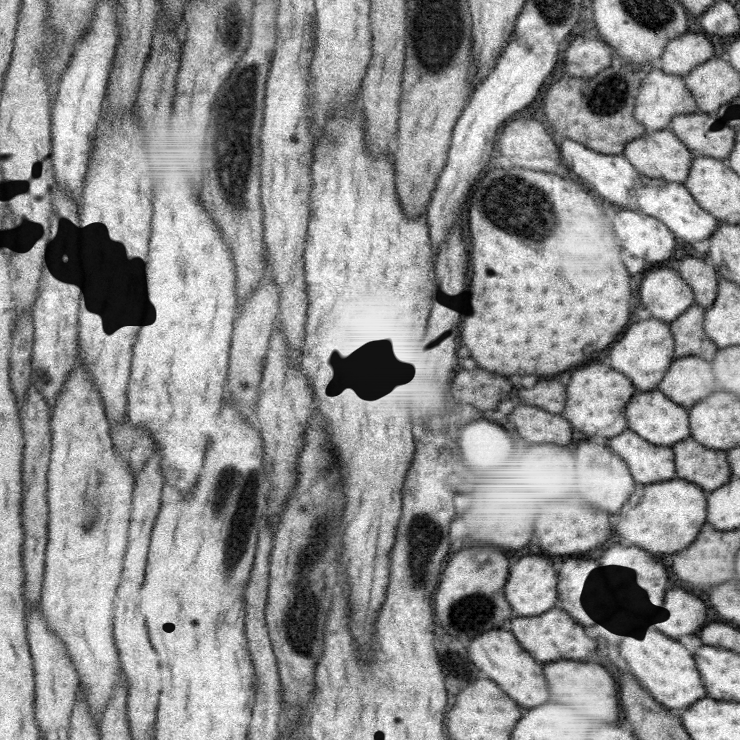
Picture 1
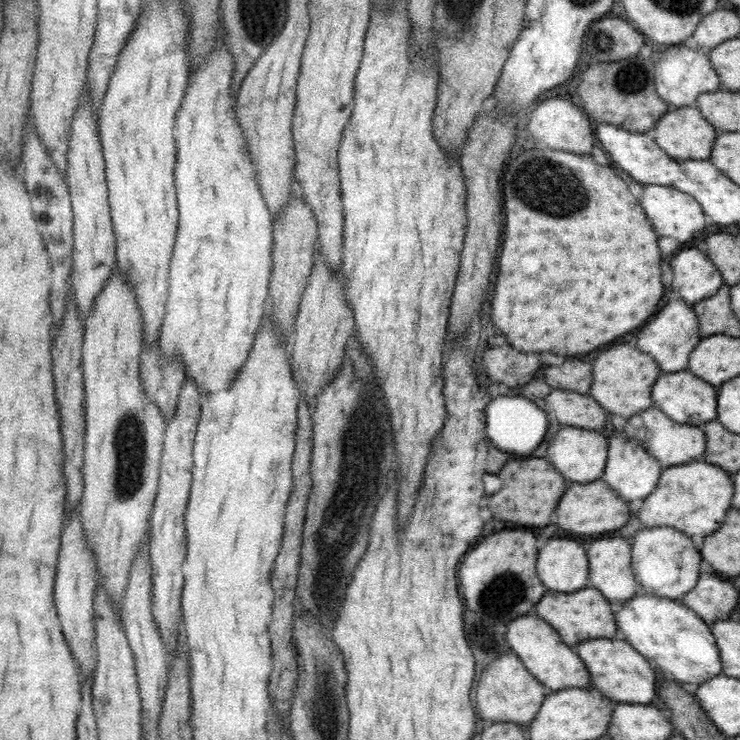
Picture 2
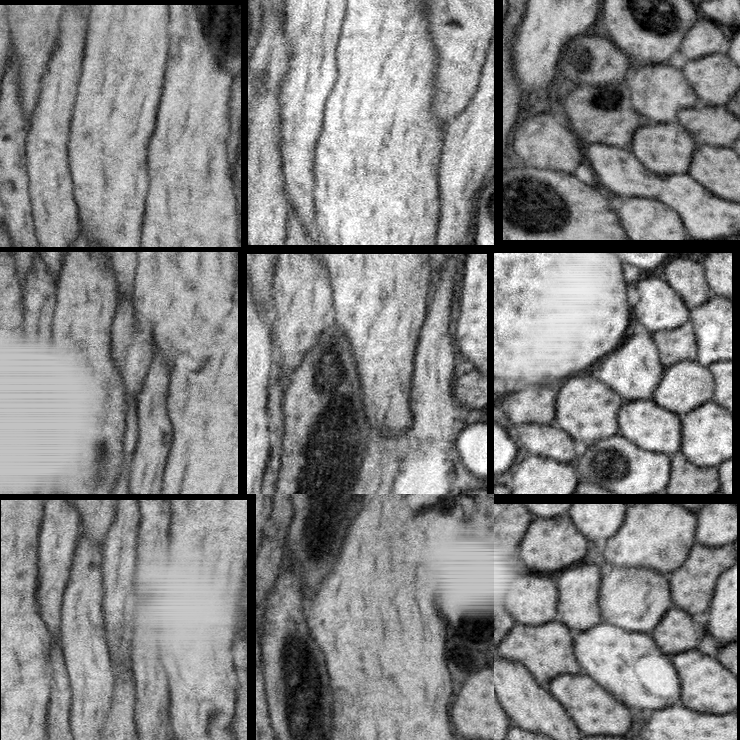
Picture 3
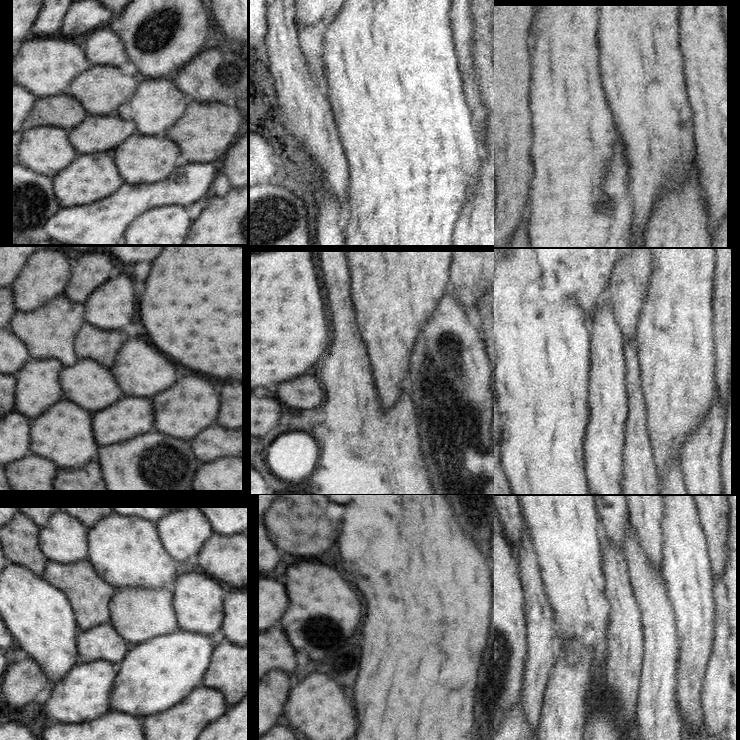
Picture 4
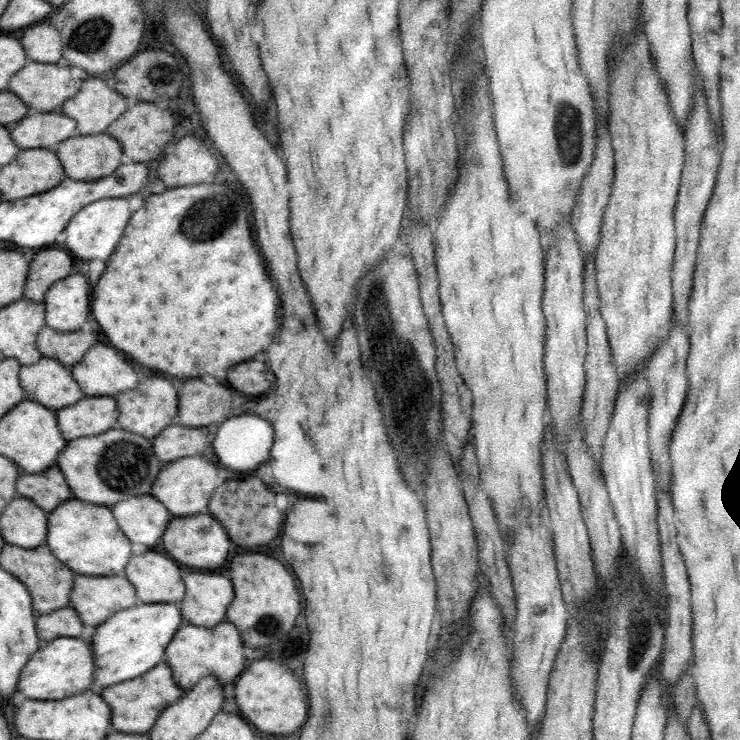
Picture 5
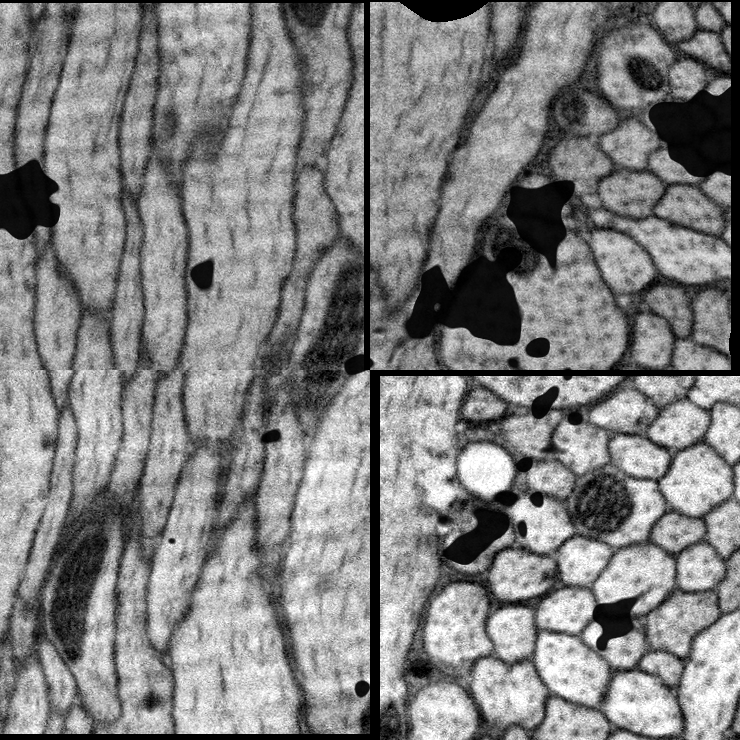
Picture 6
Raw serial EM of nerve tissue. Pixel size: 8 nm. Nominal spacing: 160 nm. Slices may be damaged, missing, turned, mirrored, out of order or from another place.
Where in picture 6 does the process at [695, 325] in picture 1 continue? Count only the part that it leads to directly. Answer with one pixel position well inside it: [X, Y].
[661, 389]

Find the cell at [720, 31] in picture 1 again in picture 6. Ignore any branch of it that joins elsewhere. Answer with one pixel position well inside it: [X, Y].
[707, 47]

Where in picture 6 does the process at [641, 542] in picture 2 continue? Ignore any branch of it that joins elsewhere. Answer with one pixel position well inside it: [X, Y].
[622, 642]

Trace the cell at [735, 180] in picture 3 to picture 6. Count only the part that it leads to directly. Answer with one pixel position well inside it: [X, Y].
[687, 206]

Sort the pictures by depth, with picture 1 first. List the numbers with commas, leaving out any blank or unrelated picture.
1, 2, 3, 4, 5, 6

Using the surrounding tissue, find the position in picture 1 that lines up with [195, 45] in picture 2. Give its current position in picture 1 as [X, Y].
[167, 67]

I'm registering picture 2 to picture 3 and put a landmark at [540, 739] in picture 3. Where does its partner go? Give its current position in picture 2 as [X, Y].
[571, 707]

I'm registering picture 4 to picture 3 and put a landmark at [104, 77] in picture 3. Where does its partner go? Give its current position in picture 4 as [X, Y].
[665, 91]

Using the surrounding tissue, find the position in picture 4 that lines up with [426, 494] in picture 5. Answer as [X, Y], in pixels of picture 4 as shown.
[483, 505]

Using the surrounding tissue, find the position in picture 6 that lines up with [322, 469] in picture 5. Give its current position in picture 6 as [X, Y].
[405, 495]

